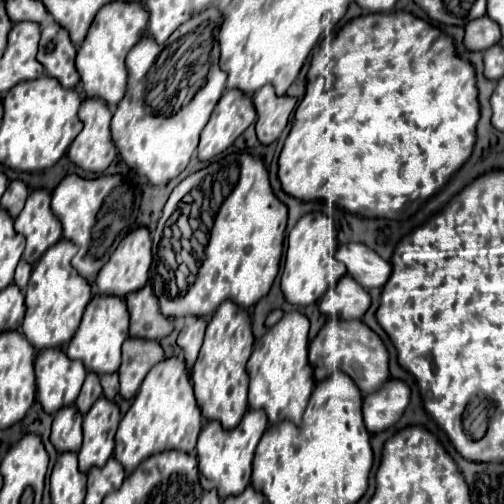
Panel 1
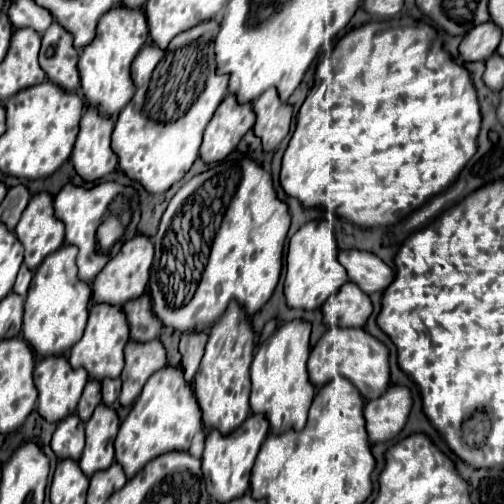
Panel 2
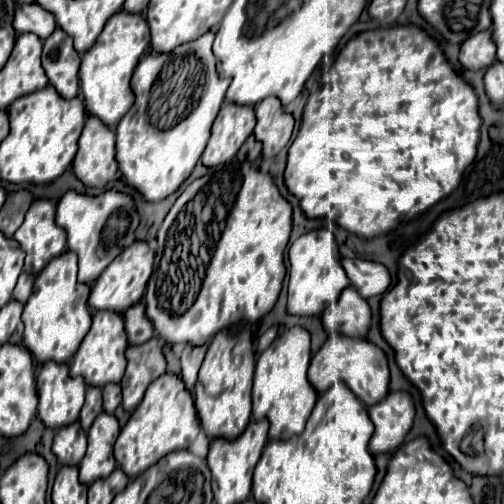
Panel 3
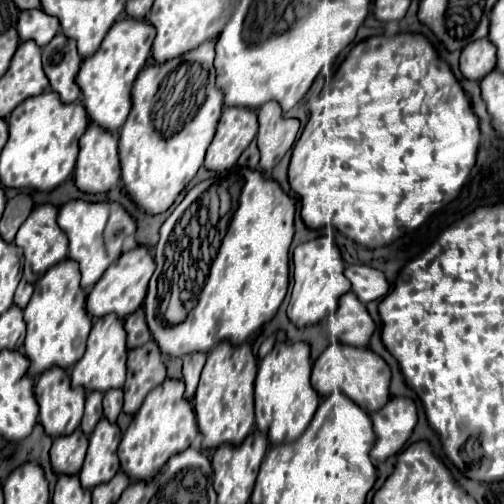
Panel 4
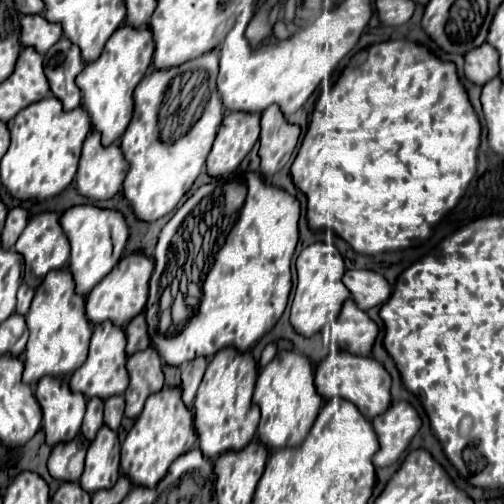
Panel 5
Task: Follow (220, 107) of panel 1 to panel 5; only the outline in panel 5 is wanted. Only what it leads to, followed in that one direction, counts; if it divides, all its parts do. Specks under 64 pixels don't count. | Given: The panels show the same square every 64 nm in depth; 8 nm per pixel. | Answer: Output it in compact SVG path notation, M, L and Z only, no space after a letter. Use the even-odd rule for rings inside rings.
M230 112L222 120L214 146L206 160L206 174L212 178L232 174L260 136L260 114Z

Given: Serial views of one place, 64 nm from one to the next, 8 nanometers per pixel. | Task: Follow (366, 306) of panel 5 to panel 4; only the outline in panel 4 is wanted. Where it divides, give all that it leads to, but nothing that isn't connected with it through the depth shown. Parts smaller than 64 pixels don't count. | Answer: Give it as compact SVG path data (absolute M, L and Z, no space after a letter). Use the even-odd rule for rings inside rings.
M356 264L356 266L346 266L344 276L350 280L352 284L352 292L356 294L356 298L362 304L380 300L388 294L390 284L386 280L386 276L380 270L374 270L370 266L364 264Z

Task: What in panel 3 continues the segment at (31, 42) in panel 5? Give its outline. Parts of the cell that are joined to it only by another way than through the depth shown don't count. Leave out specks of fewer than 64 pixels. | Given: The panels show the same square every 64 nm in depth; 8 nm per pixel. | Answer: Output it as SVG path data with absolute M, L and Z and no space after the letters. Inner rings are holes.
M18 4L14 14L14 30L18 34L32 32L40 40L46 40L56 30L56 20L38 4Z

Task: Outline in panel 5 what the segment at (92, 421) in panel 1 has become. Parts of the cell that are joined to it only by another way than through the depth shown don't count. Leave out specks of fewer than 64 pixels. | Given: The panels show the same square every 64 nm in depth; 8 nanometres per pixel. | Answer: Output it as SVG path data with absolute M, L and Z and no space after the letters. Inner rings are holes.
M102 426L86 454L86 468L80 486L92 494L100 488L112 488L120 476L120 440L114 430Z

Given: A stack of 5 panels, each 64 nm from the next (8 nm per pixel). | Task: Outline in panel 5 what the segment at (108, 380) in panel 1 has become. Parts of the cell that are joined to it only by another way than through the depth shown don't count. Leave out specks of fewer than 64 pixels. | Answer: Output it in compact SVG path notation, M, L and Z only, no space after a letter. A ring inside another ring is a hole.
M112 396L104 400L104 424L112 430L120 428L124 416L124 398L122 396Z

